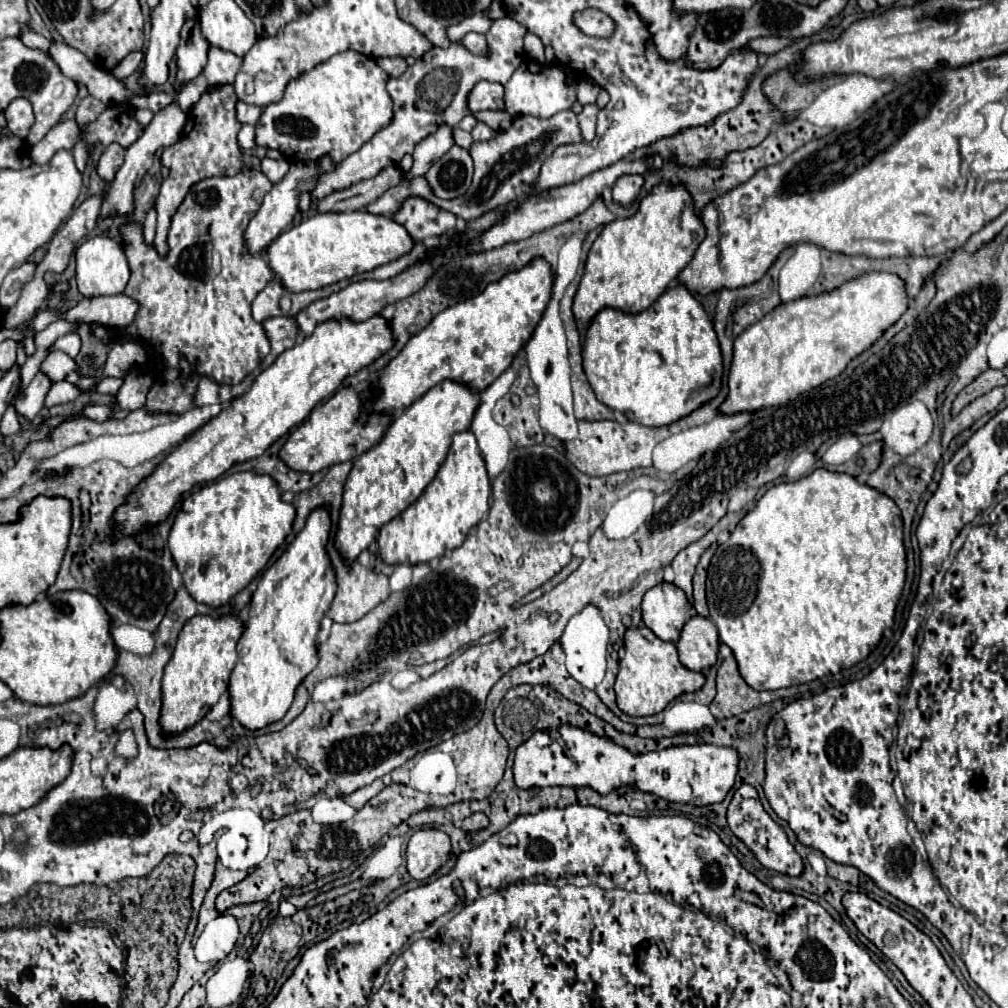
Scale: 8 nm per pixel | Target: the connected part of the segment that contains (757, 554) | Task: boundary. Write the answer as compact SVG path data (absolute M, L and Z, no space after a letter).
M817 468L801 480L783 482L769 488L755 504L755 508L747 512L743 520L735 526L729 540L717 548L707 570L707 604L711 620L719 630L719 638L733 650L743 680L757 690L779 690L795 684L805 684L823 678L827 674L837 674L839 670L851 668L857 662L865 660L881 640L883 632L893 626L895 604L899 602L903 584L905 584L905 546L903 546L901 510L897 508L897 504L883 492L867 484L859 484L849 474Z

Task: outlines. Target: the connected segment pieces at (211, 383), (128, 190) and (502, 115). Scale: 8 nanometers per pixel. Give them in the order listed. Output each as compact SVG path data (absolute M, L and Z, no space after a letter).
M207 376L199 380L197 392L195 392L195 406L209 406L209 404L221 404L221 394L219 394L219 384Z
M167 104L165 108L161 108L159 112L153 114L153 120L143 128L141 136L125 150L125 164L117 172L117 176L115 176L115 180L111 184L109 196L103 198L103 208L101 208L103 216L109 216L109 214L131 214L133 212L133 188L139 184L139 180L143 178L143 174L151 166L157 148L171 146L171 144L175 144L179 140L181 130L185 126L185 120L187 120L187 114L181 112L179 104Z
M495 110L495 112L475 112L475 114L471 114L475 120L481 120L481 122L485 122L487 126L491 126L493 130L505 130L505 128L509 128L509 124L511 124L511 116L505 112L505 110Z

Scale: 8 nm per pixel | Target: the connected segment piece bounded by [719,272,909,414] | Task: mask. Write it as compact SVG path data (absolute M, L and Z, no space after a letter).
M867 272L831 292L803 296L777 306L733 342L729 394L719 406L719 414L757 412L767 406L779 406L839 376L849 360L865 352L901 318L907 306L903 280L887 272Z

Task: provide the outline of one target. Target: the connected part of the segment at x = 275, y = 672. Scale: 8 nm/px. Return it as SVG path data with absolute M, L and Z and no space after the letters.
M317 508L317 512L313 512L313 516L309 516L309 520L305 522L305 528L295 536L295 540L287 546L287 550L265 570L265 574L257 584L257 590L251 600L249 620L245 622L245 632L239 642L241 658L233 668L229 680L231 716L249 730L259 730L271 722L281 720L293 702L295 688L319 662L317 634L321 628L323 614L329 610L329 604L333 602L337 590L333 564L325 550L329 542L329 532L331 532L331 520L329 516L325 516L325 512L321 512L321 508Z

